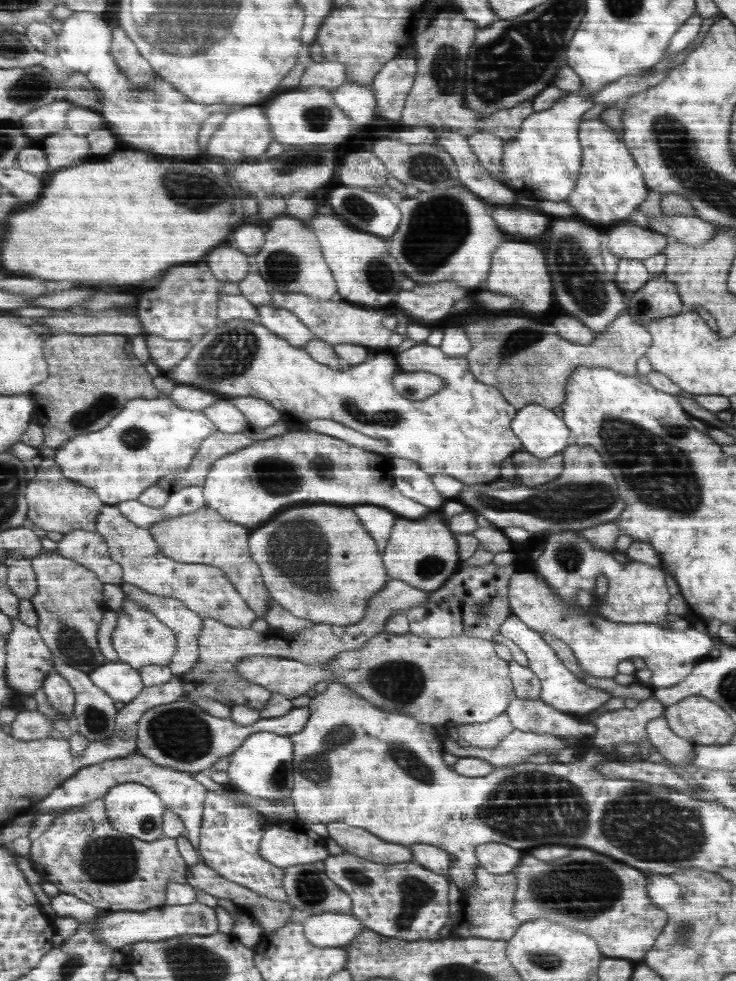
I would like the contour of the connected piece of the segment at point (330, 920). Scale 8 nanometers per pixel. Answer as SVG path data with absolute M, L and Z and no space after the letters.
M336 912L312 915L303 924L306 938L318 948L348 945L366 927L353 914L336 914Z

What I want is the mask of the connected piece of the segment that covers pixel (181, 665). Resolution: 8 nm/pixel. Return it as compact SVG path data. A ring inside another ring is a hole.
M124 581L122 584L127 598L132 598L136 602L140 602L142 606L146 606L150 612L154 612L162 622L165 622L174 628L174 632L178 634L178 652L174 655L174 660L170 664L170 668L176 675L190 674L198 665L201 658L200 637L202 637L202 629L206 626L205 618L201 614L194 612L184 601L174 597L165 597L159 594L152 594L150 591L144 590L144 587Z

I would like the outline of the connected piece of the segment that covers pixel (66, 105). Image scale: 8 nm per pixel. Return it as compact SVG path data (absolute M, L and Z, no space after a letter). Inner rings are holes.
M60 100L48 108L34 110L32 114L22 119L20 128L34 140L37 145L42 144L52 132L64 132L68 126L68 112L72 111L70 102Z

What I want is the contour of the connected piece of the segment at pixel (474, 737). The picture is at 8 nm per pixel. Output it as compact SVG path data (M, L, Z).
M506 713L499 714L488 722L468 723L456 727L460 737L470 743L472 747L482 749L497 748L498 743L515 729Z

